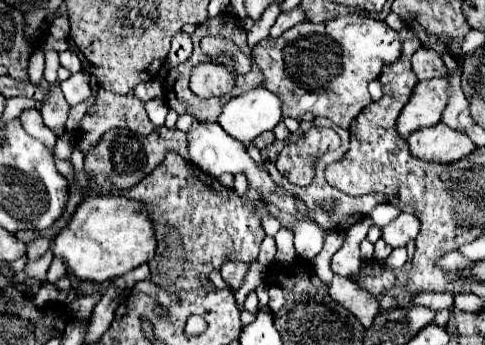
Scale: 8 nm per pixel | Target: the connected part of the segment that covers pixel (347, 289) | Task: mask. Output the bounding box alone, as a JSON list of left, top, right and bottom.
[328,276,380,328]

